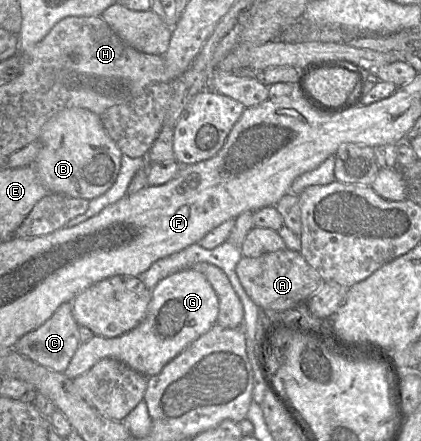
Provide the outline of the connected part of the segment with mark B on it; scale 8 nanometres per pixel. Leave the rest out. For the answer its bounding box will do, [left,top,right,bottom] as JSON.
[34,107,122,200]

